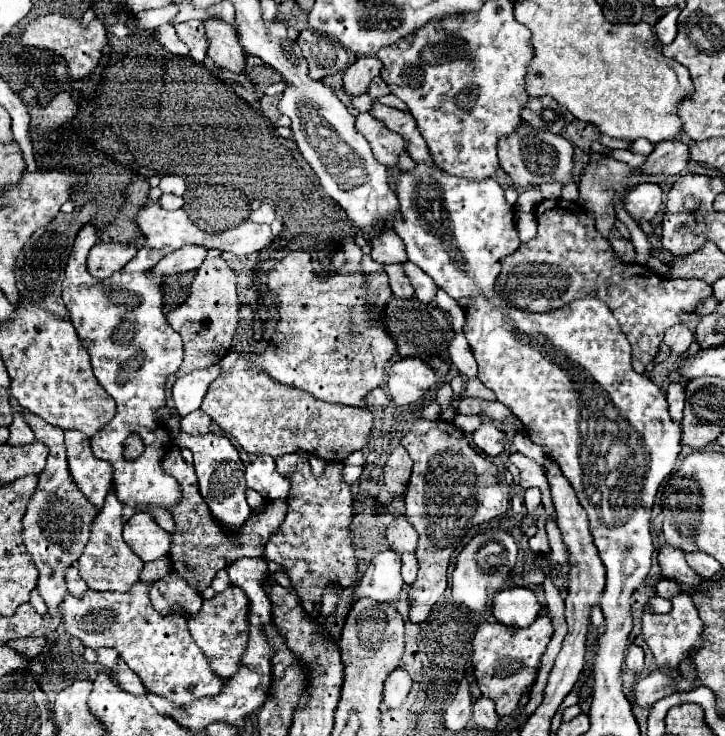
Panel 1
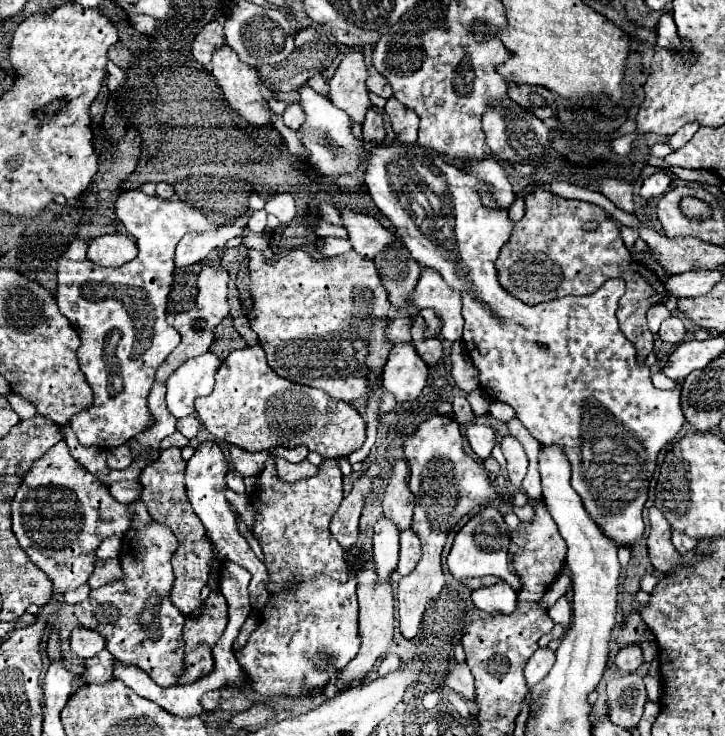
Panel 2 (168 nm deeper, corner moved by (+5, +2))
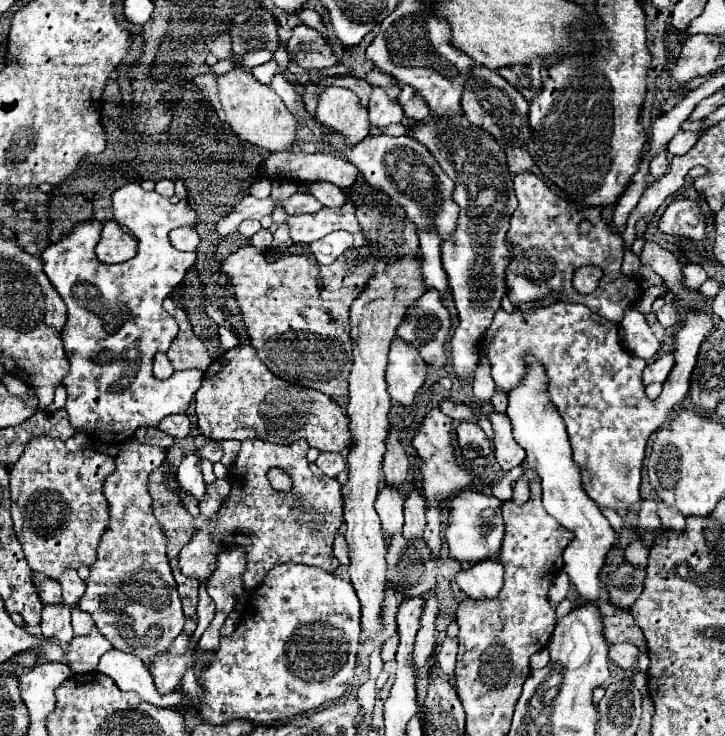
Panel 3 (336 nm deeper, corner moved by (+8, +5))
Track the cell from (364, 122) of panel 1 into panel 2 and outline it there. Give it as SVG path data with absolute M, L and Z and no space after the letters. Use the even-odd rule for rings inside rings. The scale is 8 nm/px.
M367 111L365 123L363 123L363 139L365 141L385 141L385 121L379 113Z

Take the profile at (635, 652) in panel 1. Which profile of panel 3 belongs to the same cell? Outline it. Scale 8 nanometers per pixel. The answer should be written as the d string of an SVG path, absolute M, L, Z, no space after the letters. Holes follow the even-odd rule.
M612 644L608 658L618 664L622 670L632 670L638 660L638 648L634 644Z

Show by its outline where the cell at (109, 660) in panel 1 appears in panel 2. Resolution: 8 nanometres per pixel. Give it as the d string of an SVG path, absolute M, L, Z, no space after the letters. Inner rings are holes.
M79 625L77 629L73 629L69 645L71 645L71 651L77 657L89 659L89 657L97 655L101 649L105 649L105 637L99 635L97 631L93 631L93 629Z

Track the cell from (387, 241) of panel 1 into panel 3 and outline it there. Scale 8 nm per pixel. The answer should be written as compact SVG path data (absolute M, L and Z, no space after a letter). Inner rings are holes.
M320 180L312 182L310 184L310 194L314 198L318 198L324 206L330 206L330 208L342 208L342 204L346 202L346 194L330 182L320 182Z

